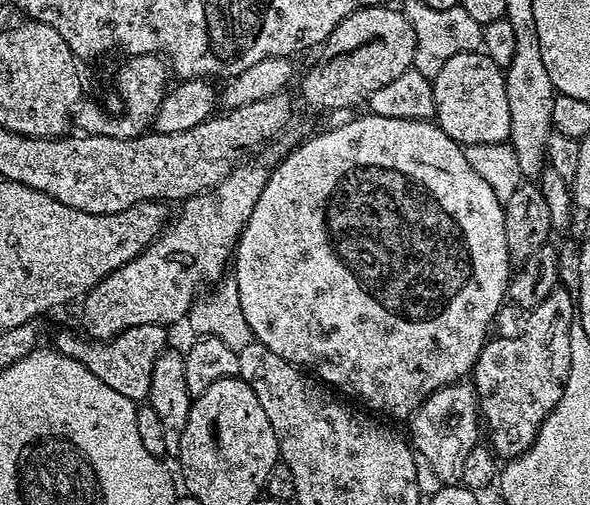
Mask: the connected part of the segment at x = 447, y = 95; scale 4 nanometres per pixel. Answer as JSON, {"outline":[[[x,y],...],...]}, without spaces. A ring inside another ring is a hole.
{"outline":[[[483,52],[451,56],[439,76],[432,78],[435,92],[435,121],[462,146],[508,142],[511,132],[511,110],[507,108],[507,88],[502,66]]]}

